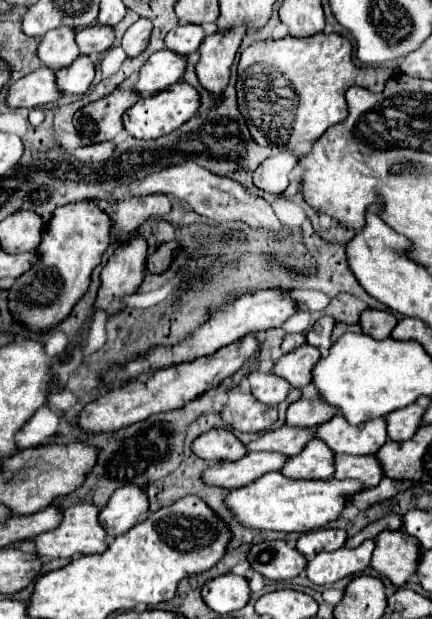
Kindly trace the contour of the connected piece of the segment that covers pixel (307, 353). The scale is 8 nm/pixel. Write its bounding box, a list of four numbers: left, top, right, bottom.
[271,345,319,387]

